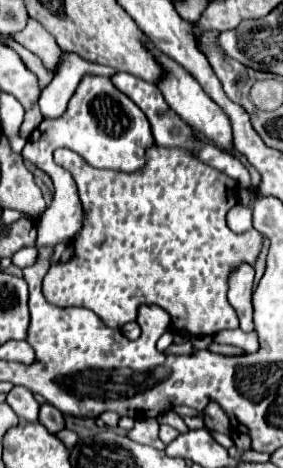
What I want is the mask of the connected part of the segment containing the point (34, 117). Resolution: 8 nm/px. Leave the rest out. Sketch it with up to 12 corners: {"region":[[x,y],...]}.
{"region":[[39,105],[25,113],[19,135],[27,140],[43,116]]}

